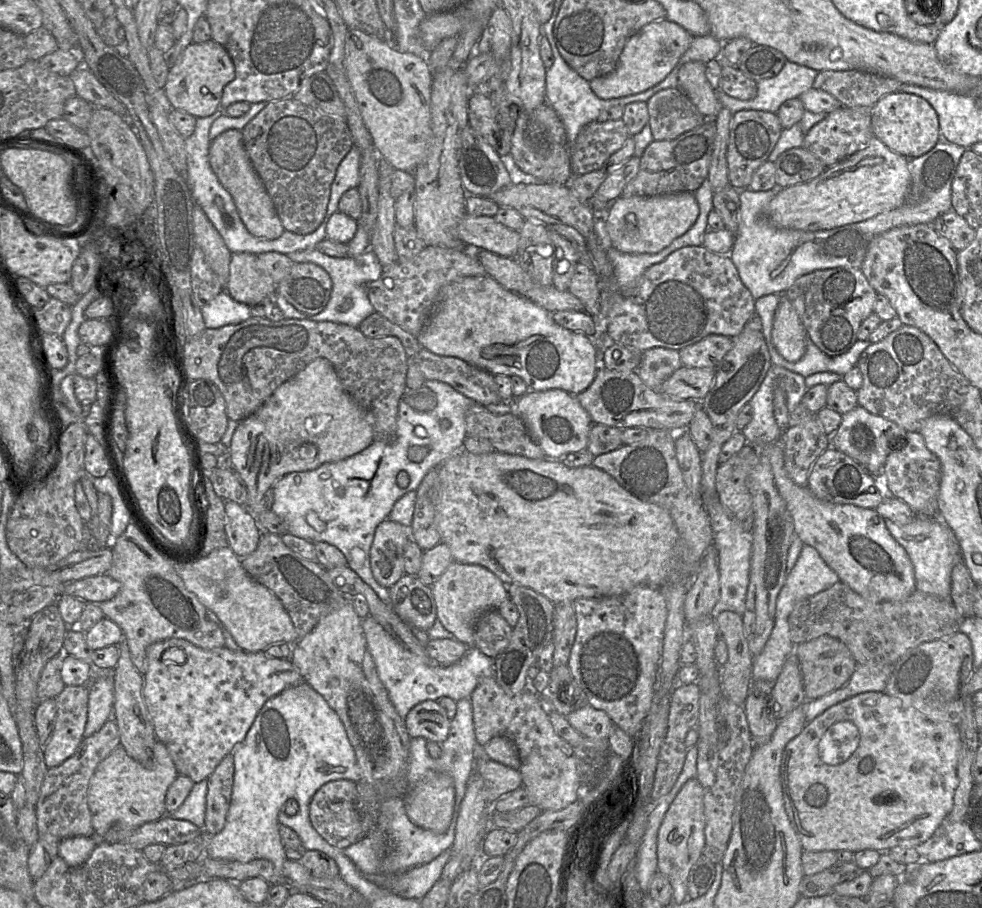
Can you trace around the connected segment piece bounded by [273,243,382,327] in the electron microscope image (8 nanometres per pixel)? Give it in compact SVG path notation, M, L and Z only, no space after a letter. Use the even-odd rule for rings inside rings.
M371 243L364 253L356 257L331 257L318 249L297 251L289 253L287 256L294 262L312 262L322 267L331 277L332 291L327 306L316 315L309 315L297 310L283 296L276 294L273 297L274 303L282 311L284 318L309 319L317 322L331 321L346 324L351 327L358 327L362 320L375 311L366 293L366 284L379 279L382 274L382 265L375 252L371 250ZM347 298L352 300L353 305L349 310L343 312L341 311L341 306Z

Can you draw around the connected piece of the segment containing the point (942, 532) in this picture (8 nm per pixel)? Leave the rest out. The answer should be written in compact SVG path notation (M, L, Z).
M917 515L912 522L898 525L884 519L886 528L907 552L914 569L916 589L939 598L950 599L951 571L960 560L960 546L955 535L940 518Z

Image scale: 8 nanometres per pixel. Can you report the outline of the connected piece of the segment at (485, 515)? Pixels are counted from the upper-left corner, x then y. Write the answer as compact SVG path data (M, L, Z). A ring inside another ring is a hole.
M460 451L440 464L441 498L438 504L436 523L453 560L462 564L476 564L494 573L505 585L510 583L529 587L545 596L553 604L574 602L578 598L600 598L622 595L637 586L661 587L669 572L669 563L678 540L678 532L671 516L658 505L642 501L629 492L618 480L593 465L570 468L559 459L530 459L494 451L475 455Z

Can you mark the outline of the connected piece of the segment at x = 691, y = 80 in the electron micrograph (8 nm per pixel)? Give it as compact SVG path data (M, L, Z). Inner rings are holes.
M691 61L678 73L678 87L685 92L705 119L715 119L723 107L706 77L706 63Z

